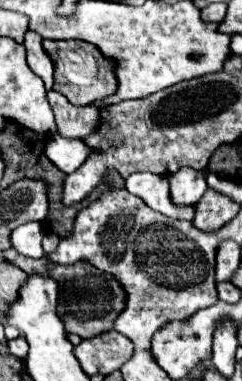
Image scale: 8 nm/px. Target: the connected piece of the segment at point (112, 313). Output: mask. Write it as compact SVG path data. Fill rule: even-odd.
M79 261L73 265L55 265L51 269L51 277L59 281L61 291L57 313L63 319L67 333L77 333L81 339L91 339L113 329L117 313L125 309L127 293L111 273L99 271L87 261Z

